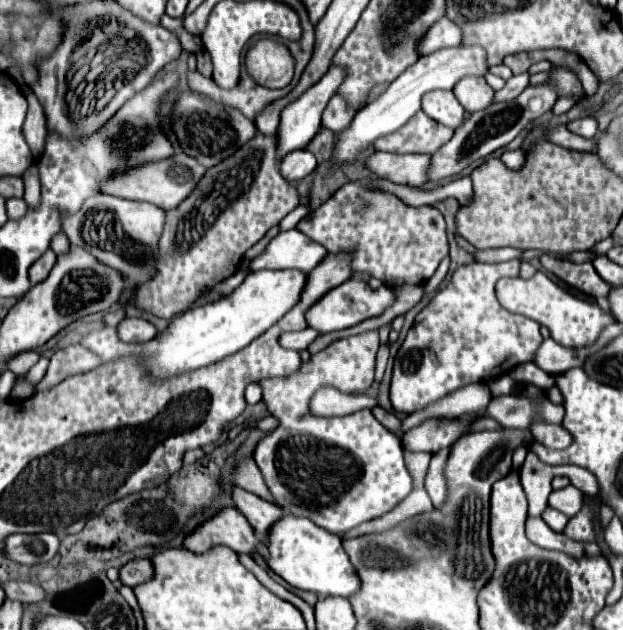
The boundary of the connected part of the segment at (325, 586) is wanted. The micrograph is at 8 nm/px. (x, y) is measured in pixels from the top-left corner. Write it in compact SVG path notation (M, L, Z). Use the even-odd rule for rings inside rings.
M285 512L281 520L273 524L273 532L267 536L267 550L269 550L269 556L265 558L267 566L275 574L279 574L285 582L289 582L293 588L309 590L319 596L349 598L361 586L359 576L341 546L341 538L315 526L309 518Z

